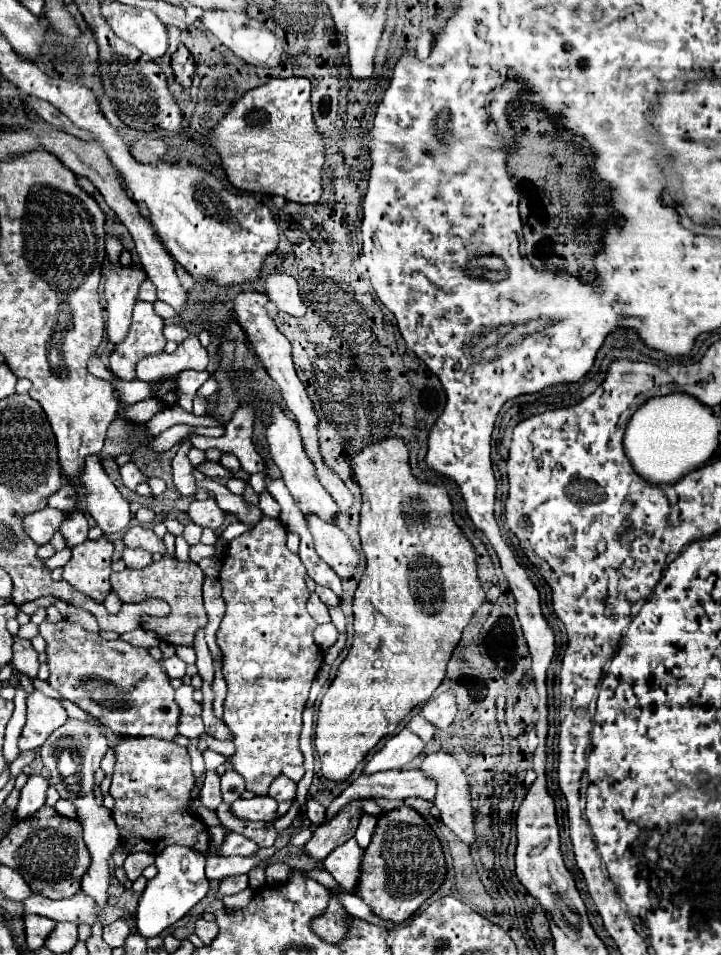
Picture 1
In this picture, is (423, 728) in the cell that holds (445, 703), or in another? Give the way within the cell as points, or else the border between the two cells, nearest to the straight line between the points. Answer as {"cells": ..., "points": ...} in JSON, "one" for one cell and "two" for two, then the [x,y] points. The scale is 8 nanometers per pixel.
{"cells":"two","points":[[419,711],[421,713],[421,716],[424,716],[424,719],[429,720],[429,722],[431,722],[431,724],[438,730]]}

